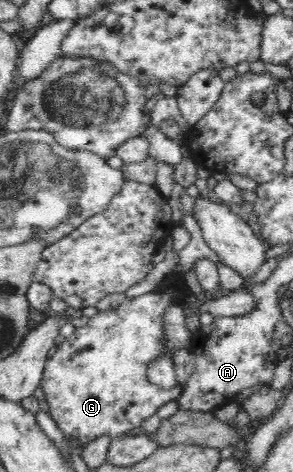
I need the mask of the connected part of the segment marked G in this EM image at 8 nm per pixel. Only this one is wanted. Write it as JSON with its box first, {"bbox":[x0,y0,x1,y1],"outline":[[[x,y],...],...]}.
{"bbox":[39,276,189,446],"outline":[[[179,276],[179,278],[173,278],[173,280],[169,280],[169,284],[161,283],[152,292],[136,297],[127,297],[123,303],[115,309],[98,311],[96,315],[89,319],[87,324],[83,327],[76,328],[70,337],[58,340],[55,353],[51,358],[48,358],[47,364],[45,364],[43,378],[41,378],[41,384],[39,384],[39,386],[46,394],[45,397],[49,407],[49,414],[51,414],[53,420],[57,422],[57,427],[63,431],[67,440],[71,437],[75,437],[81,445],[85,446],[88,442],[95,440],[98,436],[107,435],[114,439],[115,437],[130,434],[133,429],[141,425],[141,422],[143,422],[145,418],[153,416],[153,414],[156,414],[159,411],[159,408],[161,408],[161,406],[166,402],[178,397],[178,391],[170,392],[152,385],[147,378],[147,370],[149,370],[149,364],[151,364],[151,362],[155,362],[155,360],[157,360],[157,356],[159,356],[159,354],[163,354],[163,350],[165,350],[165,335],[163,335],[163,326],[165,326],[165,319],[163,319],[163,316],[165,316],[165,310],[167,310],[171,304],[182,306],[185,303],[187,296],[189,296],[189,289],[185,285],[185,282],[183,282],[183,278],[181,278],[181,276]]]}

